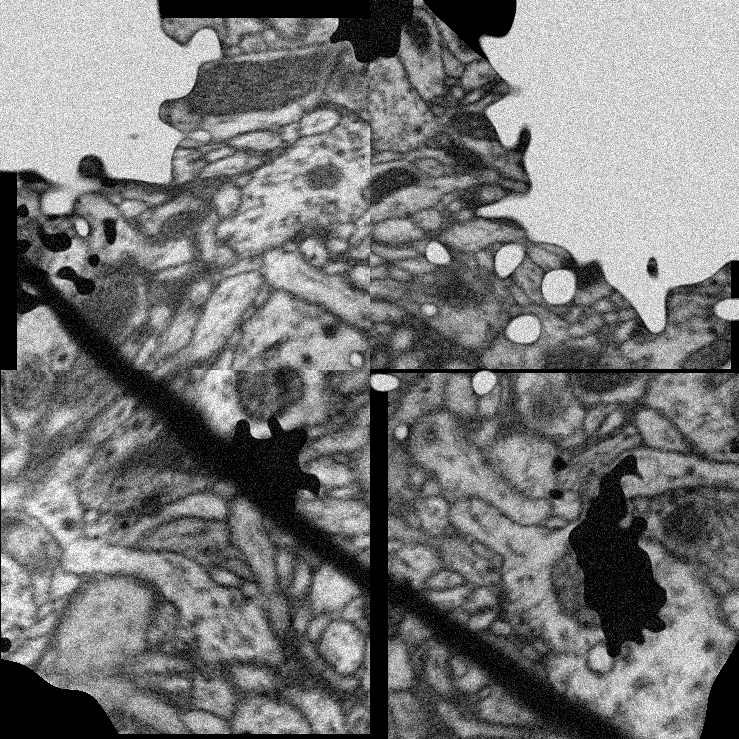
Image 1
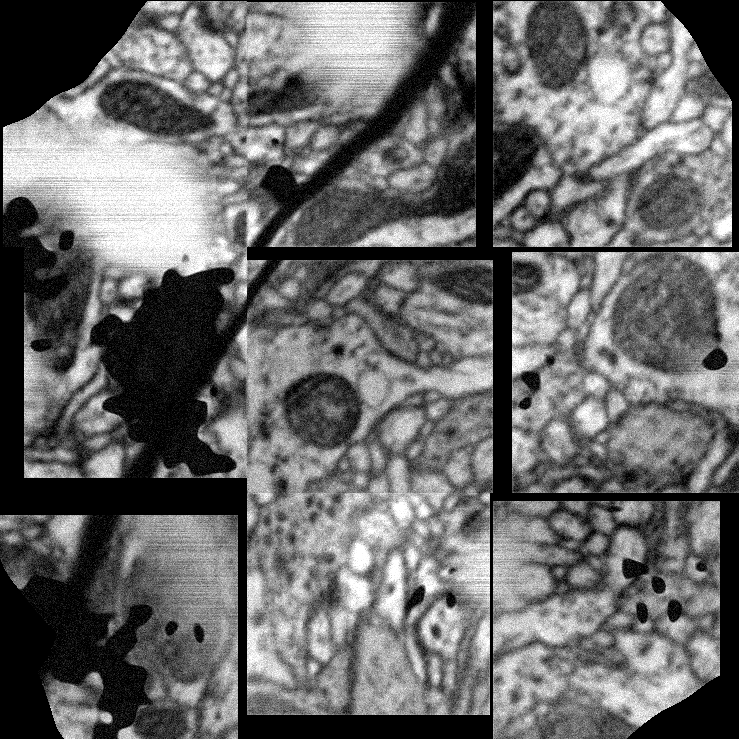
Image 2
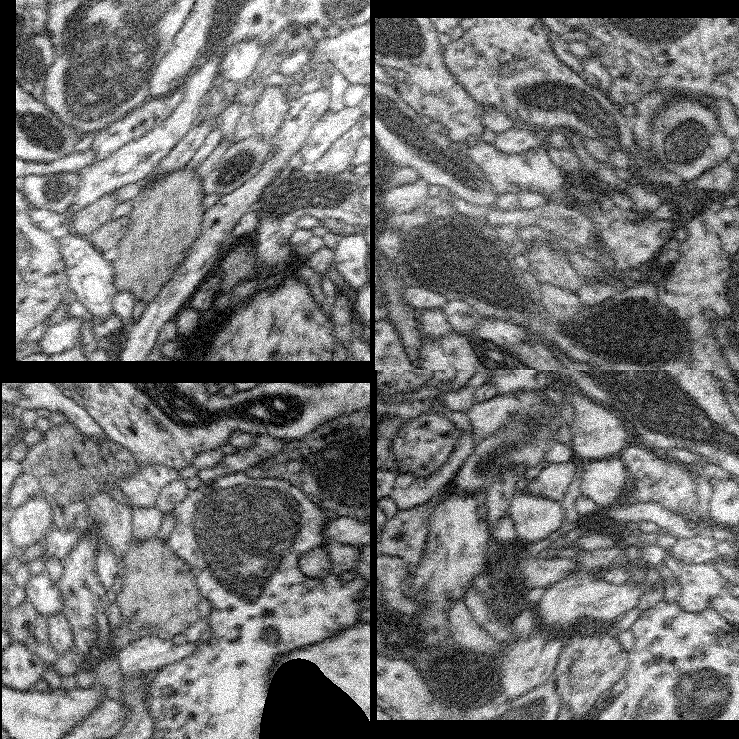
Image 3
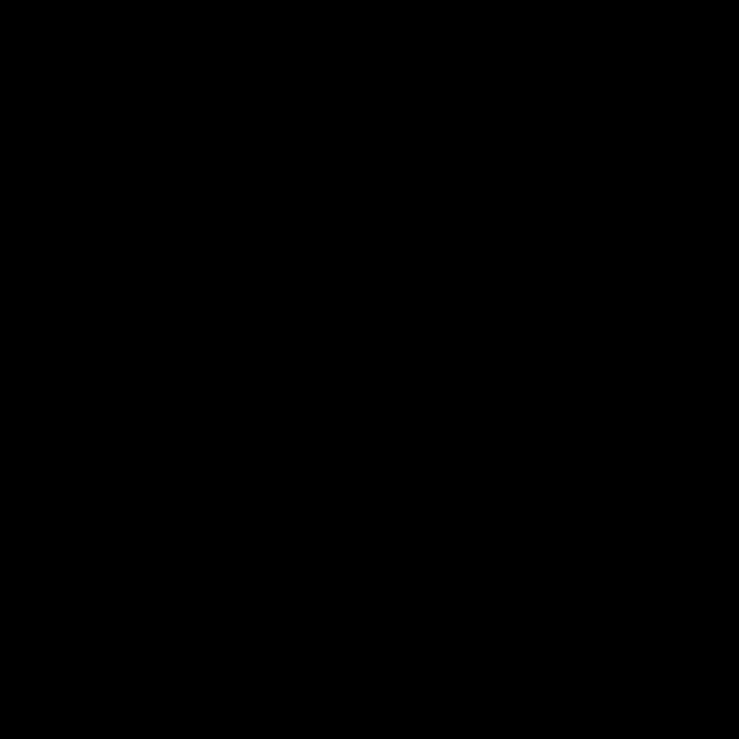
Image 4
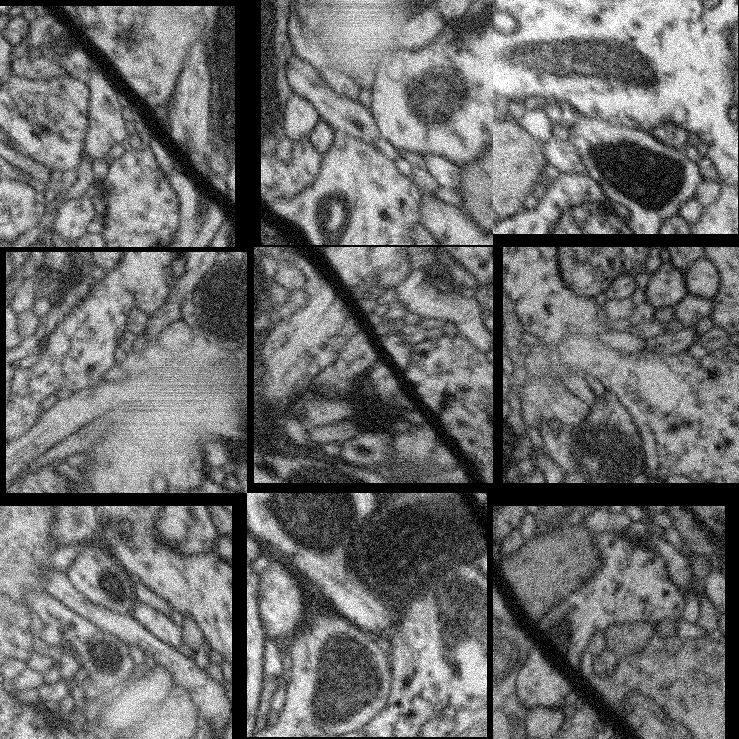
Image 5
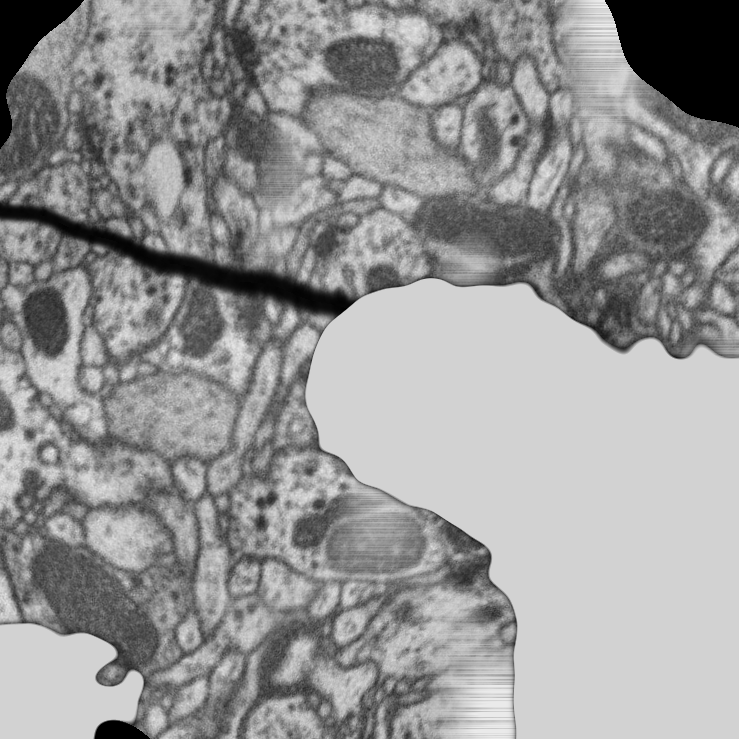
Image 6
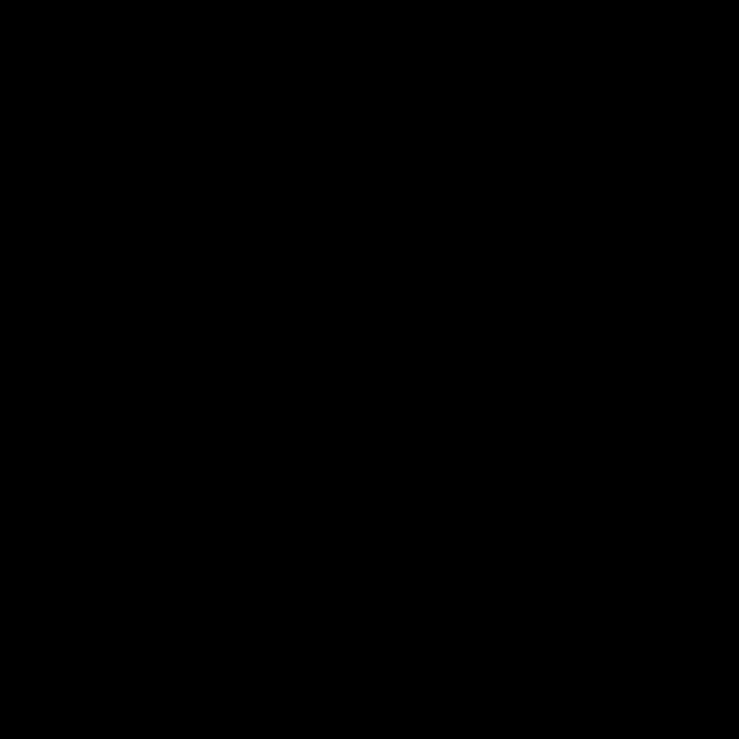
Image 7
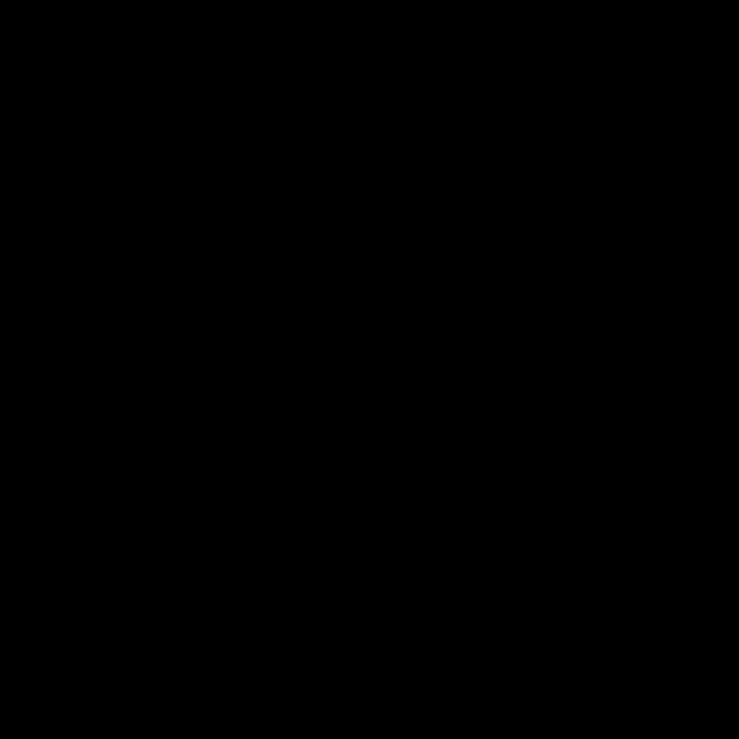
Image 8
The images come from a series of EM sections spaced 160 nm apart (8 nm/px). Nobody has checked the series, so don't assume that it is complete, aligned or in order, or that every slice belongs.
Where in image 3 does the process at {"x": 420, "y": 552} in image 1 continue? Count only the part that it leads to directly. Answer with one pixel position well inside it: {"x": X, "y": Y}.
{"x": 33, "y": 522}

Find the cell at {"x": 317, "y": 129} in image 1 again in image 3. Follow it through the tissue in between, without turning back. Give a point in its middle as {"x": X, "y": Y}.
{"x": 596, "y": 432}

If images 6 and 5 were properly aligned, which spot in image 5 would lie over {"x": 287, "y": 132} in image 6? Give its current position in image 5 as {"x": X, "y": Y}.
{"x": 562, "y": 519}

